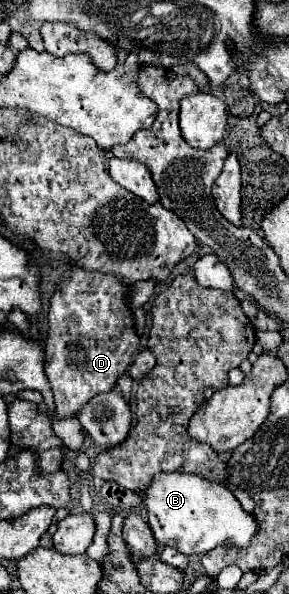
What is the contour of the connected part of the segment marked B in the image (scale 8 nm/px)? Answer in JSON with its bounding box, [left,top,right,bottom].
[144,474,258,556]

